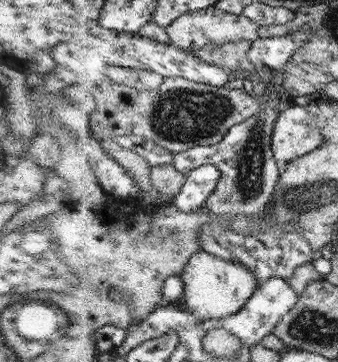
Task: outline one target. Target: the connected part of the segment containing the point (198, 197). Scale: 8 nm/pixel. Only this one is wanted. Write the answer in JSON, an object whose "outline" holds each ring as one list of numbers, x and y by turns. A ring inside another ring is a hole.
{"outline":[[215,164,200,166,187,174,184,190,176,196,176,205,192,213,208,204,222,177,222,170]]}

